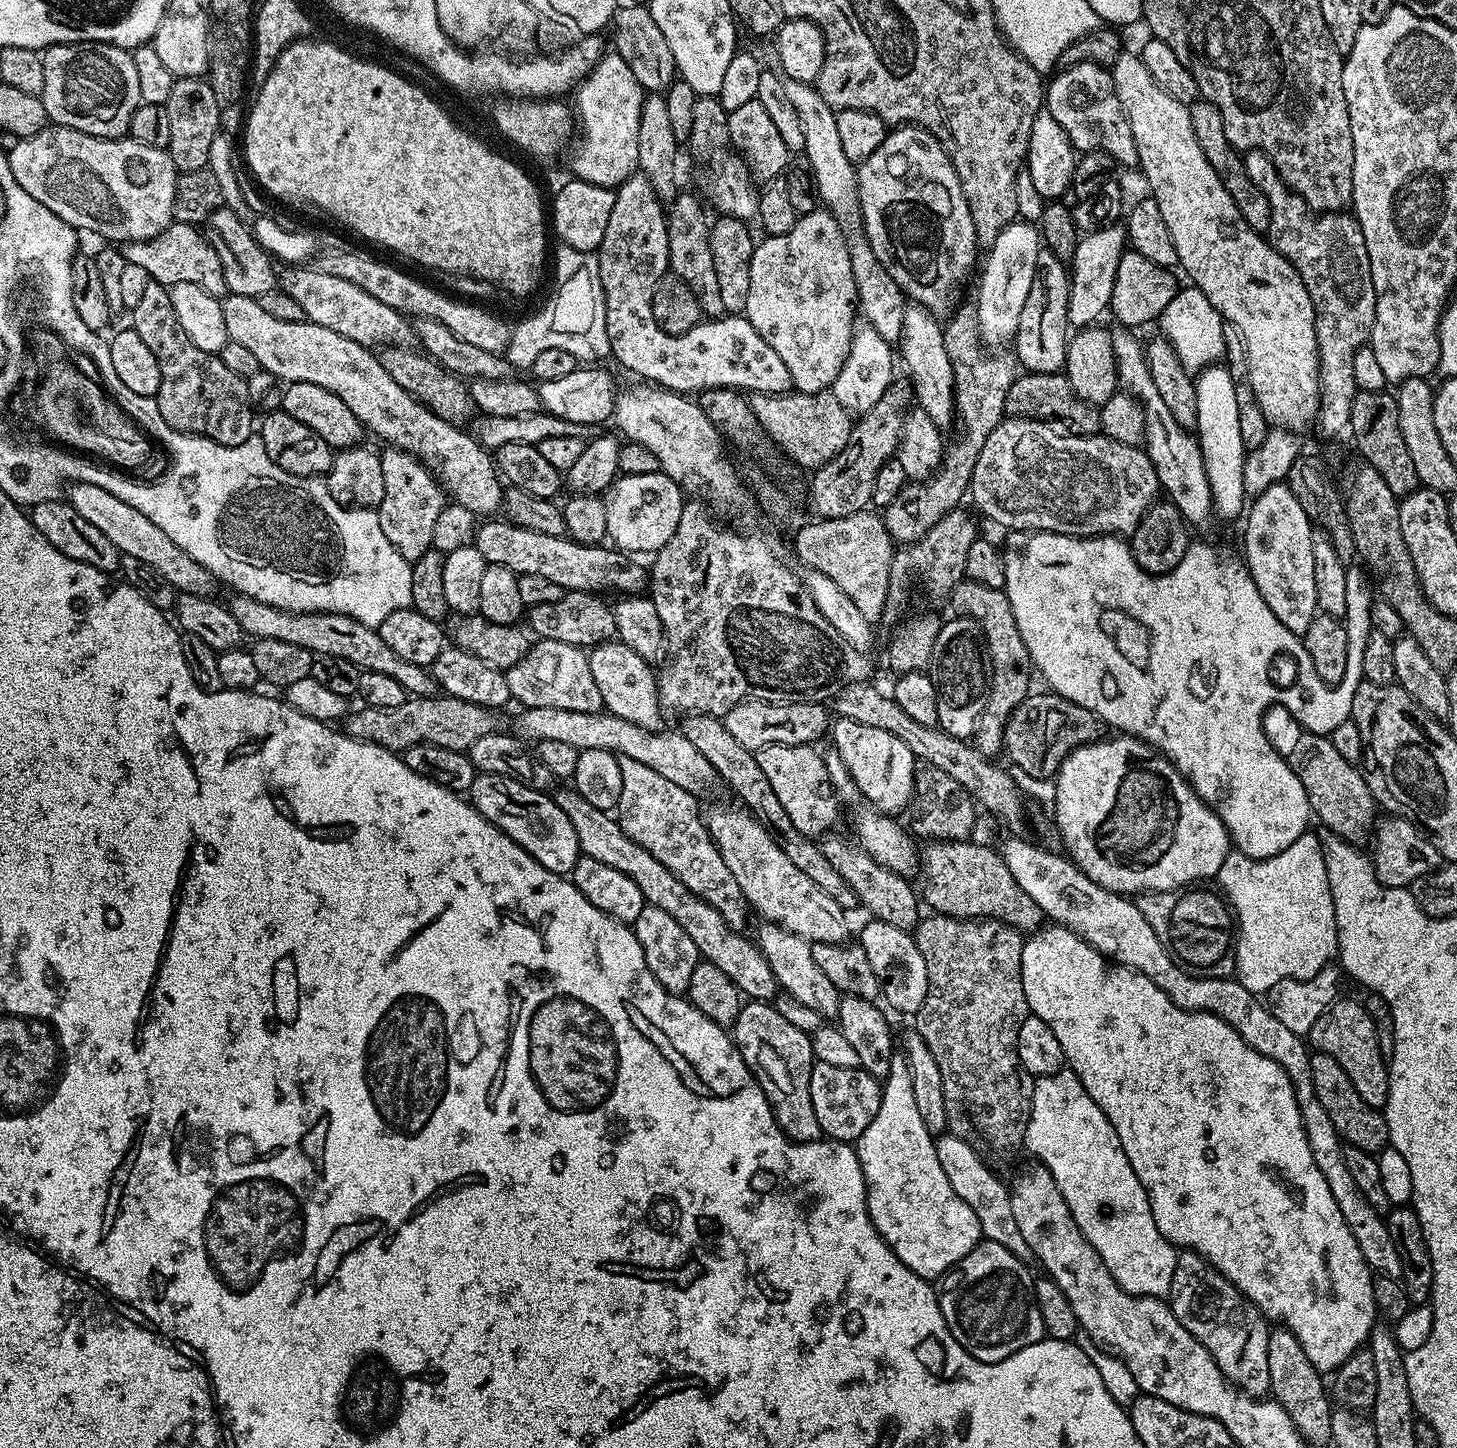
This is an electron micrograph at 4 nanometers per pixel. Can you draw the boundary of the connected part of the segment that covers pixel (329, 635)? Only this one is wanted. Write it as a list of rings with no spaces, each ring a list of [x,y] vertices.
[[[236,594],[233,597],[232,601],[227,601],[226,606],[234,614],[234,618],[238,618],[238,626],[242,626],[242,630],[249,637],[256,640],[274,638],[278,642],[294,642],[294,646],[308,648],[316,656],[346,658],[346,662],[354,662],[354,666],[358,666],[361,670],[379,670],[382,674],[390,674],[390,678],[395,678],[408,691],[409,697],[437,695],[438,685],[428,668],[418,666],[414,662],[406,662],[406,658],[398,658],[398,654],[394,654],[394,650],[390,650],[390,646],[386,646],[386,642],[382,642],[377,629],[366,626],[346,614],[334,614],[333,612],[287,612],[278,606],[266,606],[266,602],[258,602],[249,596]]]

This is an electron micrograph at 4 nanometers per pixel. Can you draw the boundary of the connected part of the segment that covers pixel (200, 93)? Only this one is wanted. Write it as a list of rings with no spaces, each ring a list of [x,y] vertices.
[[[201,77],[173,79],[170,98],[166,98],[163,105],[170,114],[170,142],[166,151],[172,157],[176,169],[185,173],[207,168],[210,146],[222,130],[220,124],[222,105],[218,102],[218,98],[214,98],[214,90],[208,85],[207,79]]]

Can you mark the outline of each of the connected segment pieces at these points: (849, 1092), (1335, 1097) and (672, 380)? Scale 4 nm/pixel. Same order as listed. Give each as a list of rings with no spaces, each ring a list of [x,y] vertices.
[[[813,1063],[810,1074],[810,1102],[814,1102],[814,1114],[818,1114],[818,1126],[827,1139],[841,1142],[855,1142],[874,1122],[880,1105],[881,1081],[863,1068],[826,1066]]]
[[[1313,1051],[1308,1058],[1310,1078],[1314,1086],[1314,1094],[1318,1102],[1322,1102],[1322,1110],[1330,1114],[1330,1122],[1334,1122],[1334,1130],[1340,1135],[1345,1145],[1361,1148],[1363,1152],[1379,1153],[1381,1149],[1389,1147],[1388,1127],[1384,1121],[1384,1113],[1379,1108],[1372,1108],[1362,1102],[1362,1094],[1354,1090],[1354,1082],[1346,1078],[1342,1066],[1330,1058],[1330,1054]]]
[[[634,174],[626,178],[620,187],[615,189],[614,208],[610,212],[610,222],[598,249],[600,261],[600,281],[602,294],[606,302],[606,334],[610,338],[610,356],[617,360],[628,372],[641,376],[641,381],[651,382],[670,392],[681,394],[699,394],[708,388],[734,388],[745,393],[765,392],[782,394],[793,391],[790,370],[780,355],[754,330],[748,317],[743,314],[725,314],[719,318],[708,318],[695,324],[686,334],[671,336],[658,326],[652,309],[652,289],[656,286],[657,277],[640,276],[640,272],[652,272],[656,268],[656,256],[667,257],[668,254],[668,221],[666,208],[654,194],[654,186],[643,174]]]

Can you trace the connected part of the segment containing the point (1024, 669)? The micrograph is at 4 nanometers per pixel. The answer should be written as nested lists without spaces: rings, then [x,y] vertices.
[[[965,578],[954,586],[950,603],[955,615],[969,616],[978,622],[984,635],[990,669],[990,690],[986,706],[976,723],[974,743],[983,756],[996,758],[996,755],[1001,755],[1004,746],[1004,727],[1010,714],[1033,691],[1032,659],[1026,650],[1026,642],[1022,642],[1022,634],[1018,634],[1018,622],[1014,618],[1014,610],[1010,610],[1010,598],[1003,588],[982,586],[980,582]]]

